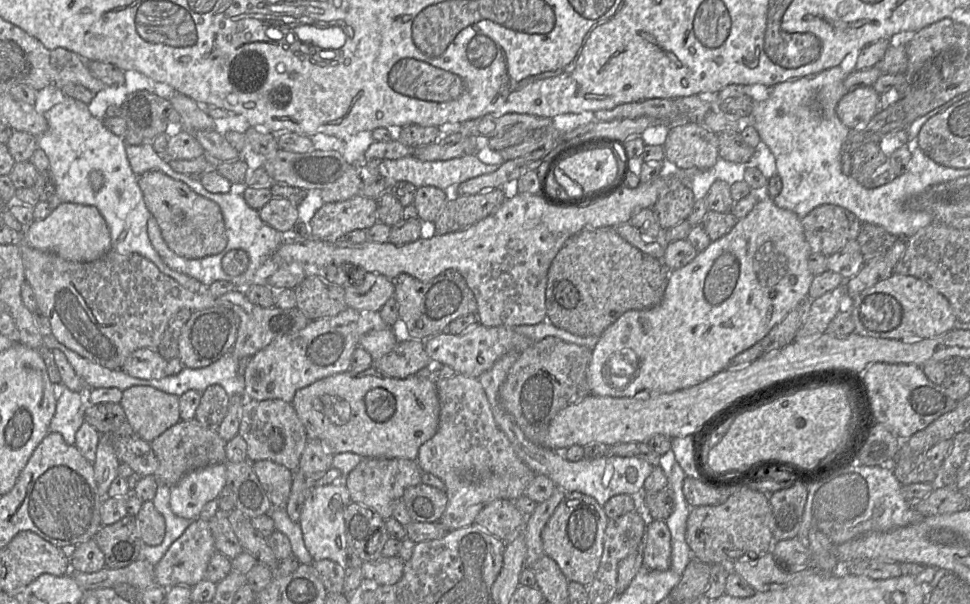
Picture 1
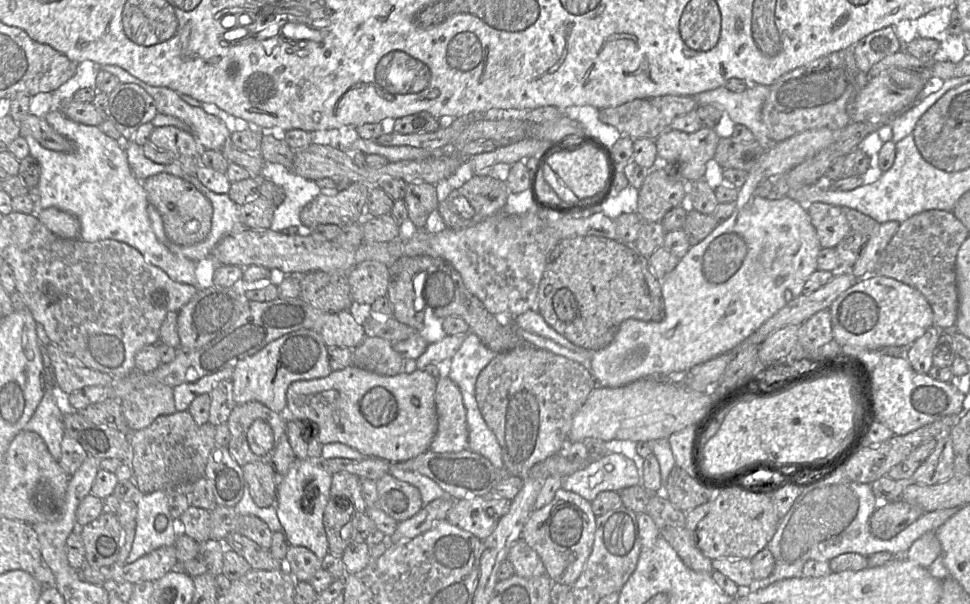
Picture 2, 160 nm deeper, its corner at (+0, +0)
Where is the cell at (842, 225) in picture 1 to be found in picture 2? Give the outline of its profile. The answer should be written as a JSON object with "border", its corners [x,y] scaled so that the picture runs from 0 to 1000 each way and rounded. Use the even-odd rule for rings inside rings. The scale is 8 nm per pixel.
{"border":[[[839,334],[831,344],[847,411],[861,411],[877,381],[867,343]]]}

